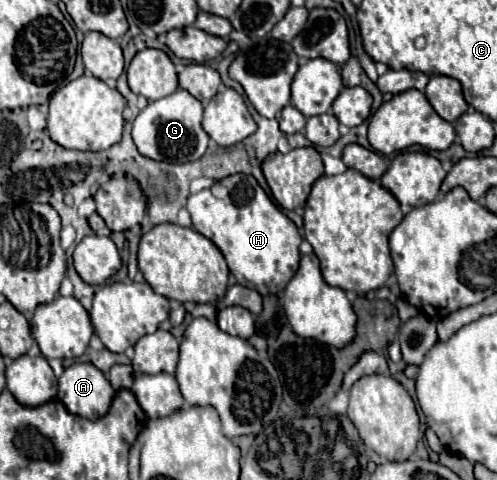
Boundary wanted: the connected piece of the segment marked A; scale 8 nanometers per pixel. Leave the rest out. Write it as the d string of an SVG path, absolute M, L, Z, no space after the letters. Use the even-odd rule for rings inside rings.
M74 362L64 368L58 378L58 400L68 412L84 416L88 420L102 418L114 398L114 388L94 364Z

